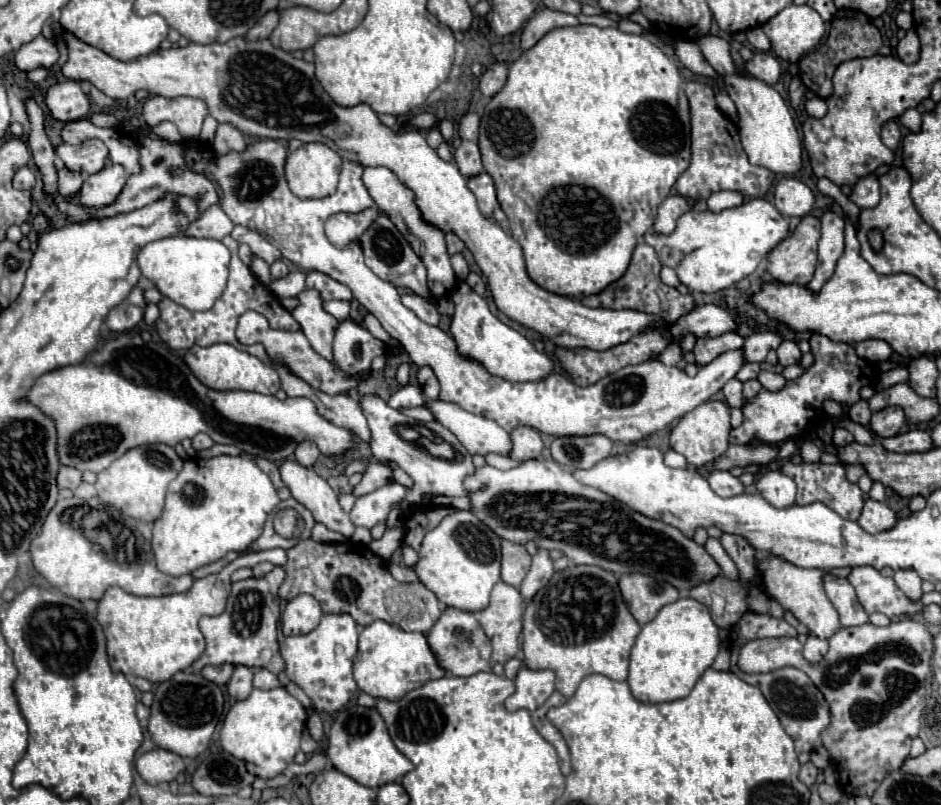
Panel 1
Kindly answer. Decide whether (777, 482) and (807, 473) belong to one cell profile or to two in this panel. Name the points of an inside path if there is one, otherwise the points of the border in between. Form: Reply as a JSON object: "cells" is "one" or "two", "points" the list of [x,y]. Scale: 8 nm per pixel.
{"cells":"two","points":[[777,467],[779,471],[782,472],[782,474],[790,476],[790,478],[794,480],[794,482],[796,483],[797,496],[795,499],[795,503]]}

